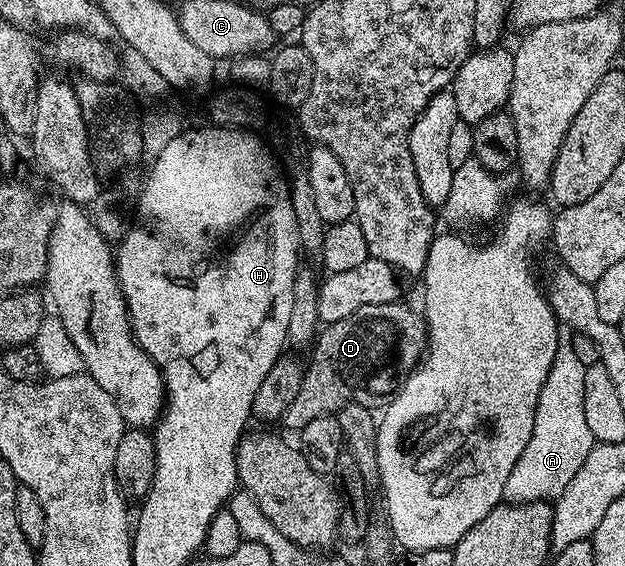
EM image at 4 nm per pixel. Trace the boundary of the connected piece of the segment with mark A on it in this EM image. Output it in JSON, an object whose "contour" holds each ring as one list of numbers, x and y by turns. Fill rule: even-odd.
{"contour":[[567,328,558,332,558,352,550,366,550,376,542,384,542,396,538,396,534,432,530,432,530,444,526,444,522,456,518,456,518,464,514,464,514,472,506,480,505,503,548,502,559,498,597,445,586,424,586,372,574,352,573,337,573,331]]}

